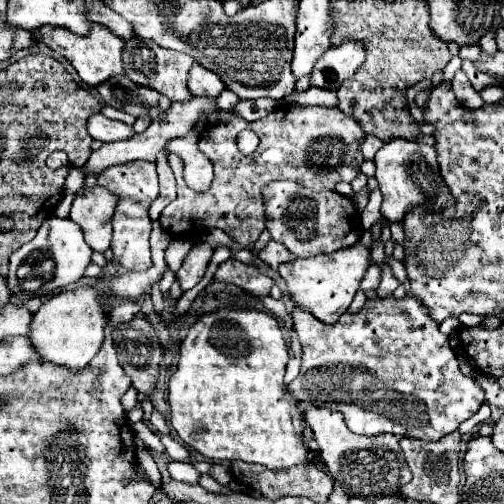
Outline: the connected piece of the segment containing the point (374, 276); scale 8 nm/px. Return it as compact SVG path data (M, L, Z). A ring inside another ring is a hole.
M371 263L369 271L365 273L365 277L363 277L363 281L361 281L361 289L363 289L363 291L377 289L379 281L381 281L381 269L379 269L375 263Z

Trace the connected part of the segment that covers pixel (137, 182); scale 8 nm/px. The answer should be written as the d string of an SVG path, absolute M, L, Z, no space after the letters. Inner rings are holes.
M133 161L133 163L109 167L109 171L103 171L97 177L97 185L103 189L109 189L117 197L117 207L115 207L115 213L111 217L111 225L113 225L111 249L115 255L115 263L129 269L129 271L149 269L153 265L151 247L149 247L149 235L151 235L149 207L159 195L155 163Z

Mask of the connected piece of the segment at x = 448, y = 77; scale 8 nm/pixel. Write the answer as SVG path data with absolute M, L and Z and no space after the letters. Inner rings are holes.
M457 55L450 59L447 66L443 69L443 81L451 82L455 73L461 69L462 59Z

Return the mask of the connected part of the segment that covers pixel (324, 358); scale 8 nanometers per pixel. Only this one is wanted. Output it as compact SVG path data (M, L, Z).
M377 299L367 301L359 313L343 313L337 323L325 325L309 311L295 307L295 331L303 345L301 373L287 385L297 401L327 407L345 415L345 423L353 433L379 435L395 433L417 439L441 439L453 433L461 421L469 419L485 403L485 391L473 377L467 377L457 367L457 357L449 339L439 331L439 325L429 319L429 313L417 299Z

